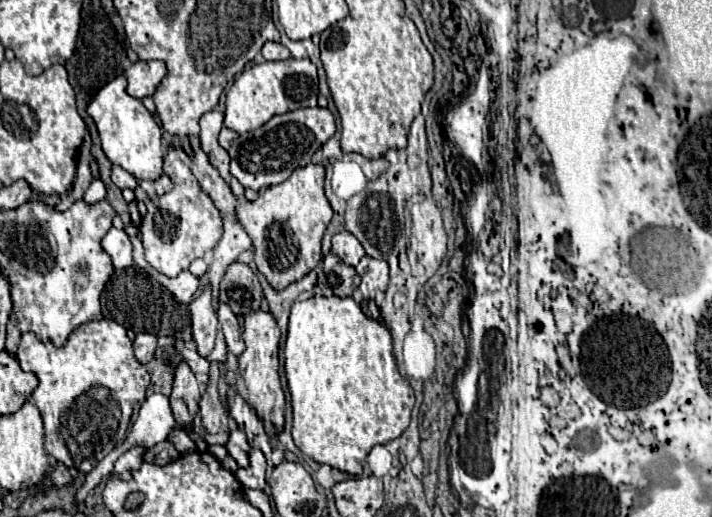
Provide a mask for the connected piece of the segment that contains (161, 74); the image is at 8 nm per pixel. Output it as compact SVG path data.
M149 60L149 62L135 62L127 70L127 94L133 98L147 98L153 96L159 82L167 76L167 66L161 60Z

